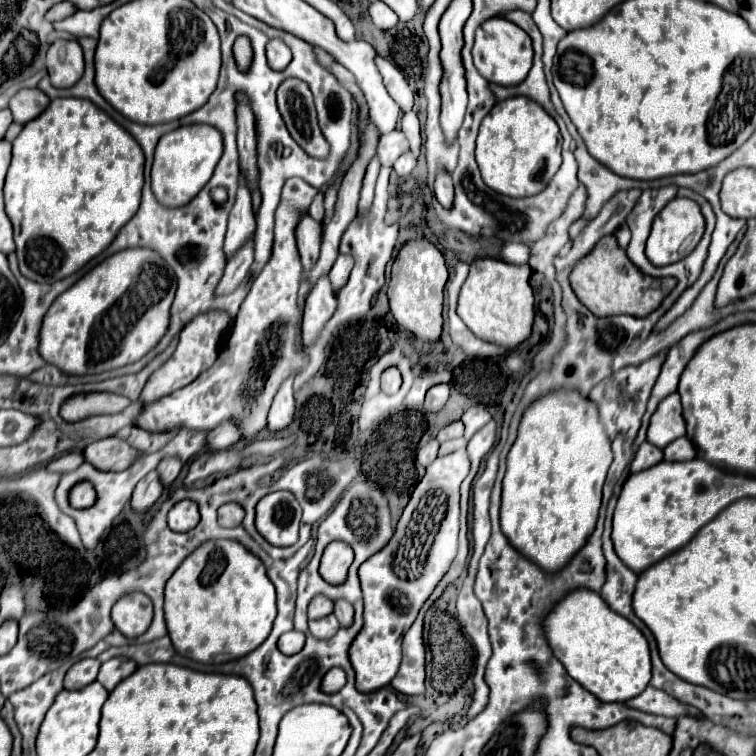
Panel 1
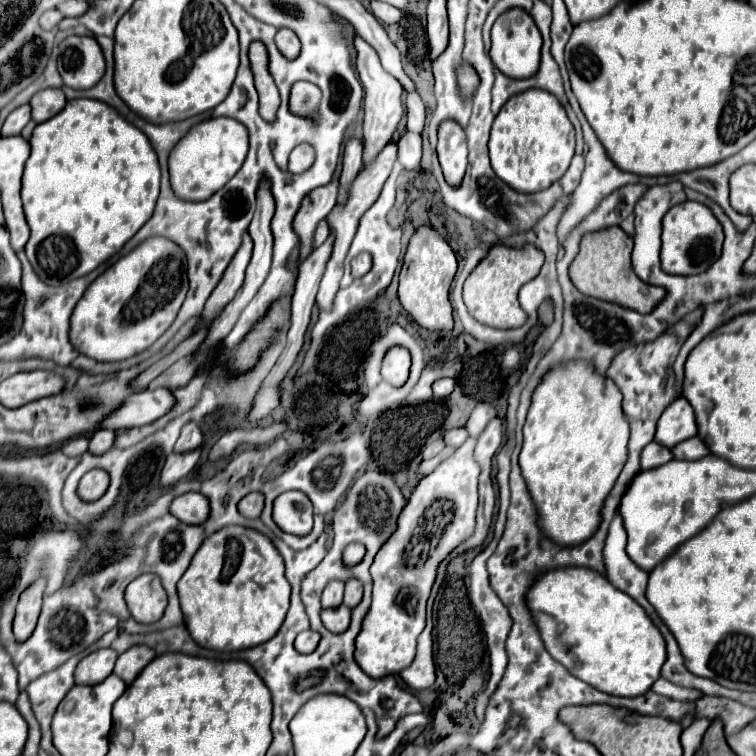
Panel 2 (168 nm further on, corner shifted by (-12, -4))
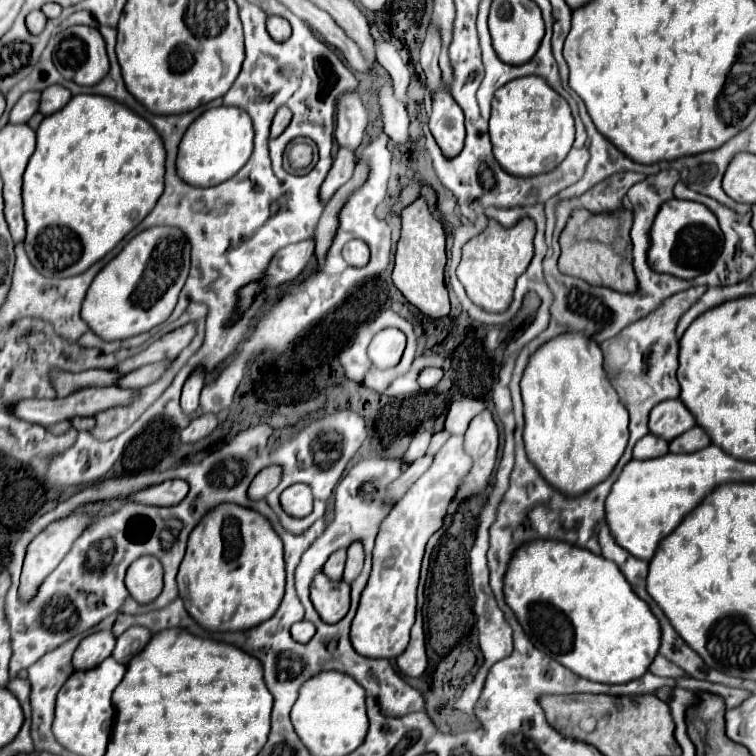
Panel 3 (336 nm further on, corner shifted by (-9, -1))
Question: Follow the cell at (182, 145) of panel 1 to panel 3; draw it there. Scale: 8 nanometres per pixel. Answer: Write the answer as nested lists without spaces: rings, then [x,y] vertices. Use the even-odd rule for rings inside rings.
[[[225,105],[207,109],[183,135],[177,155],[177,175],[195,187],[219,185],[231,179],[249,161],[253,153],[253,137],[253,121],[243,109]]]

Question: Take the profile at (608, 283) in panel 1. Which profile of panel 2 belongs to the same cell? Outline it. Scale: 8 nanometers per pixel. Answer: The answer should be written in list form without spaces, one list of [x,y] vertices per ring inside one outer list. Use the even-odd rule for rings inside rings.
[[[618,226],[600,230],[596,234],[586,234],[580,242],[578,256],[570,266],[572,284],[586,296],[592,296],[604,302],[614,302],[622,308],[628,308],[640,314],[652,312],[664,300],[666,290],[660,286],[646,284],[634,274],[634,268],[630,262],[632,246],[634,246],[632,238]]]

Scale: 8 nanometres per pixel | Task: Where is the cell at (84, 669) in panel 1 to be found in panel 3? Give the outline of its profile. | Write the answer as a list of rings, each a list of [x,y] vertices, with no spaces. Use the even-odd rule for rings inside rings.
[[[111,631],[91,633],[79,643],[79,647],[73,655],[73,667],[75,669],[93,669],[105,657],[111,655],[113,647],[115,647],[115,637]]]

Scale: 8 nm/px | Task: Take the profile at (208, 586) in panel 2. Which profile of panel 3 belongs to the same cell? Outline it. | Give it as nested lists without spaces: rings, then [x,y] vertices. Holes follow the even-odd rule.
[[[221,503],[191,531],[177,583],[187,611],[201,627],[209,631],[251,629],[269,619],[283,599],[283,541],[261,513]]]

